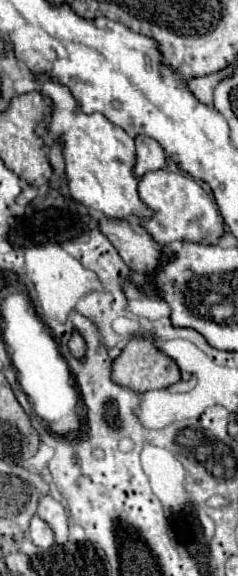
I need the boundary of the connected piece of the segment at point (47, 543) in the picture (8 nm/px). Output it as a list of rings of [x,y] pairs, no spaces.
[[[33,517],[31,519],[31,529],[29,529],[29,535],[31,535],[31,541],[41,547],[41,549],[51,549],[53,547],[53,533],[51,533],[51,527],[39,519],[39,517]]]

